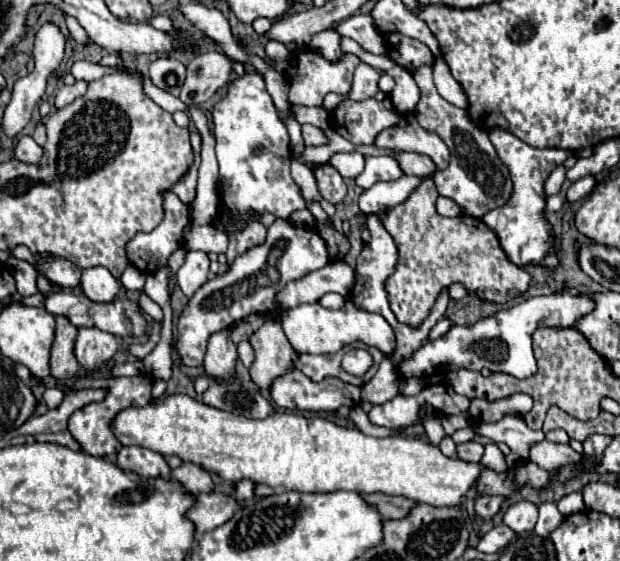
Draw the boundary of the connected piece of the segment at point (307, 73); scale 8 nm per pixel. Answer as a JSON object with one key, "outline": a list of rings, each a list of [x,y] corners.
{"outline":[[[309,48],[301,50],[299,54],[295,54],[295,66],[297,66],[297,76],[291,78],[289,84],[289,100],[295,106],[321,106],[323,98],[329,92],[335,94],[347,94],[351,90],[351,80],[353,80],[353,72],[359,64],[359,58],[353,54],[345,54],[339,62],[329,62],[325,58],[321,58],[319,54],[311,52]]]}

